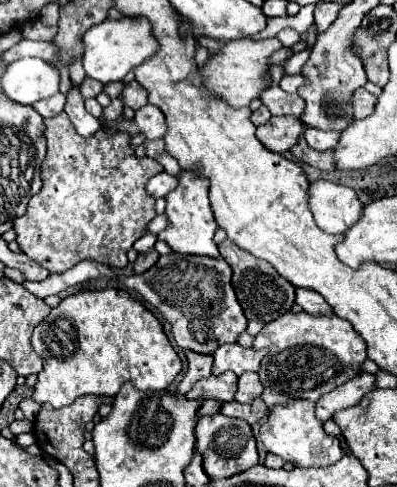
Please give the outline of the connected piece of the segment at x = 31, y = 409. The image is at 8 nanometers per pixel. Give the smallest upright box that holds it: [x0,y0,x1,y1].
[19,398,41,422]

